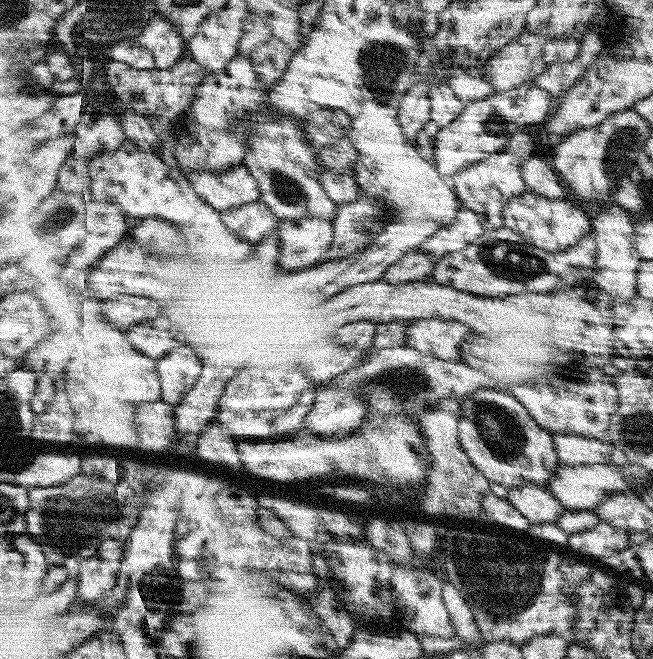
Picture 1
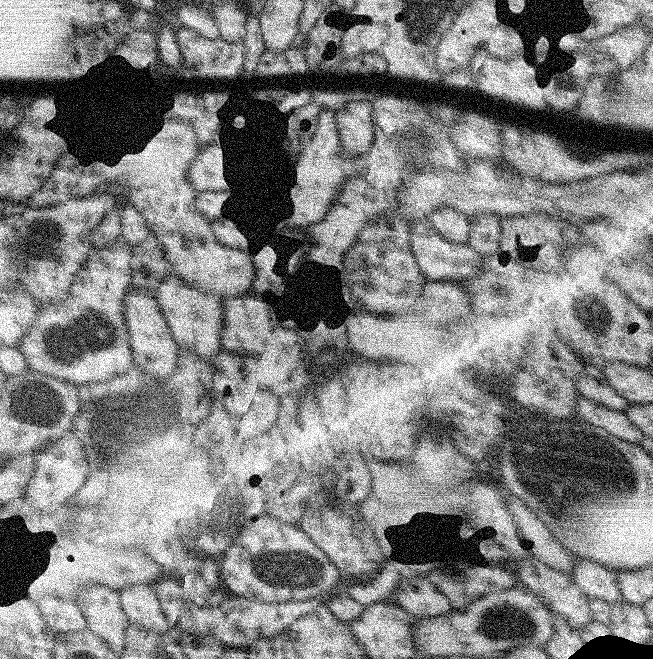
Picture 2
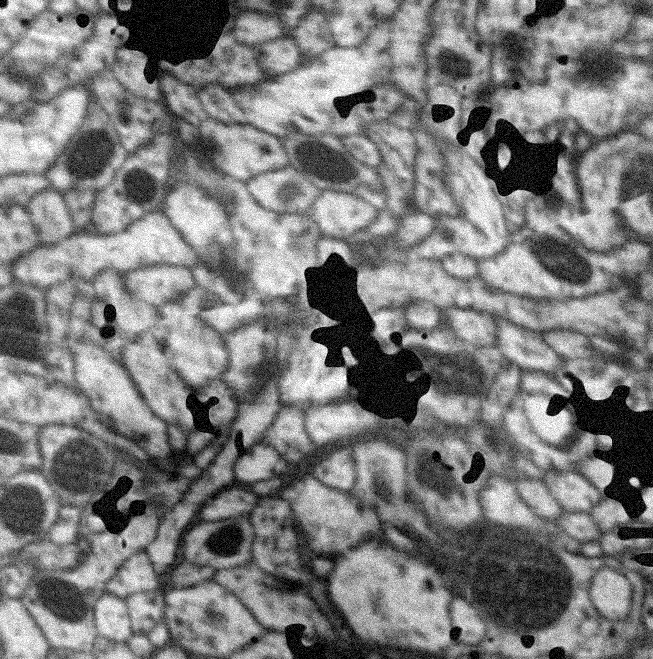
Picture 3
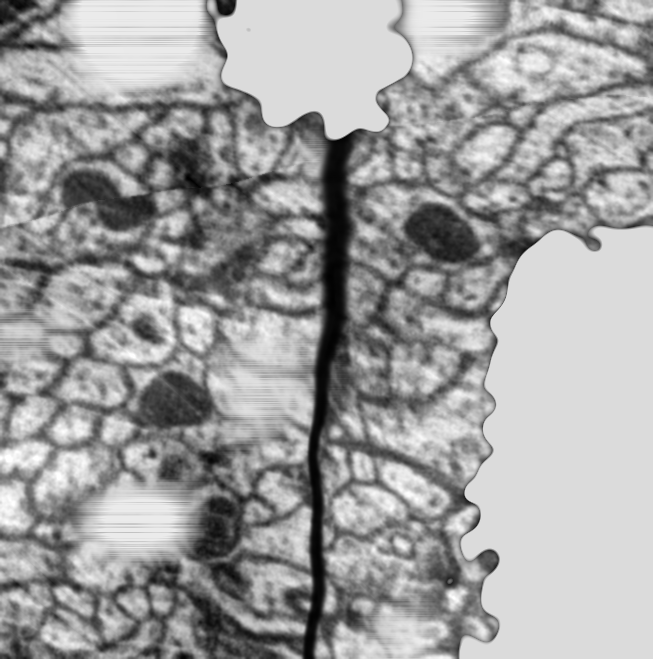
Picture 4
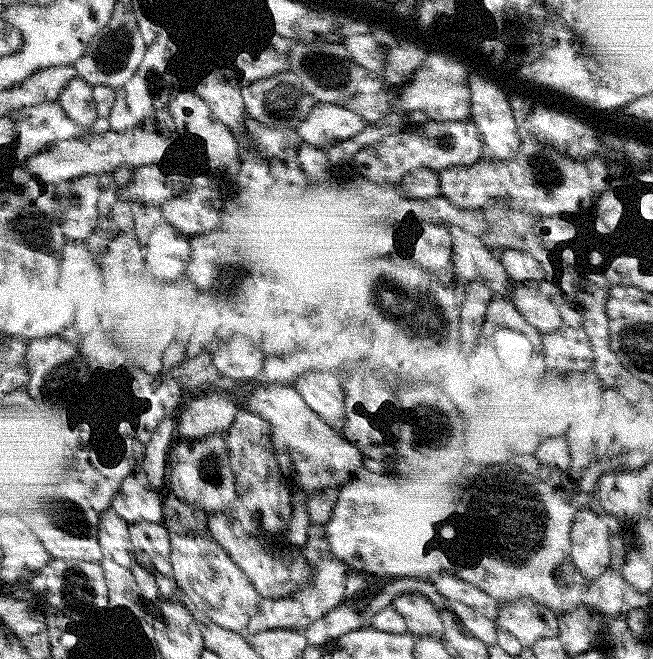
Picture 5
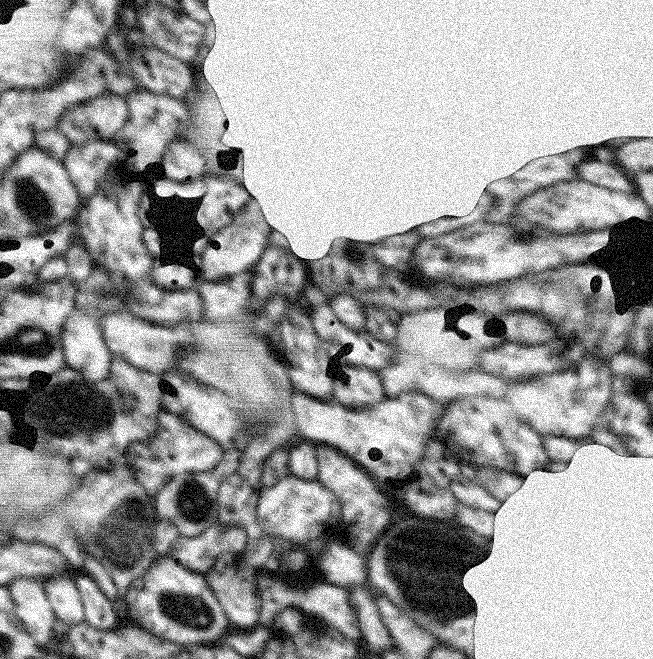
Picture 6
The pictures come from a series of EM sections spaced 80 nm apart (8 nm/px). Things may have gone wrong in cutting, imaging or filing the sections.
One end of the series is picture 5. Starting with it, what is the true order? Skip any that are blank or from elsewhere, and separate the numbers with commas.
5, 3, 1, 2, 6, 4

